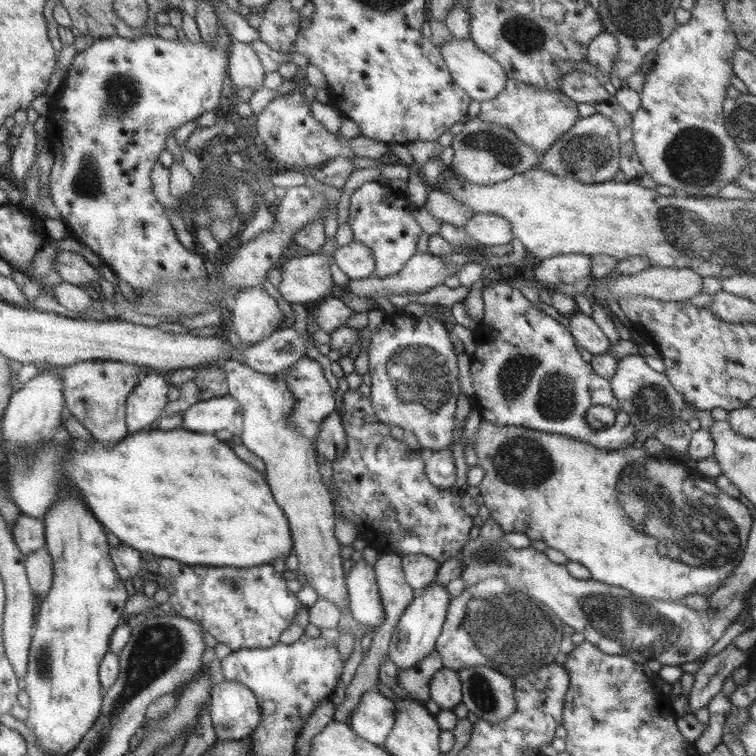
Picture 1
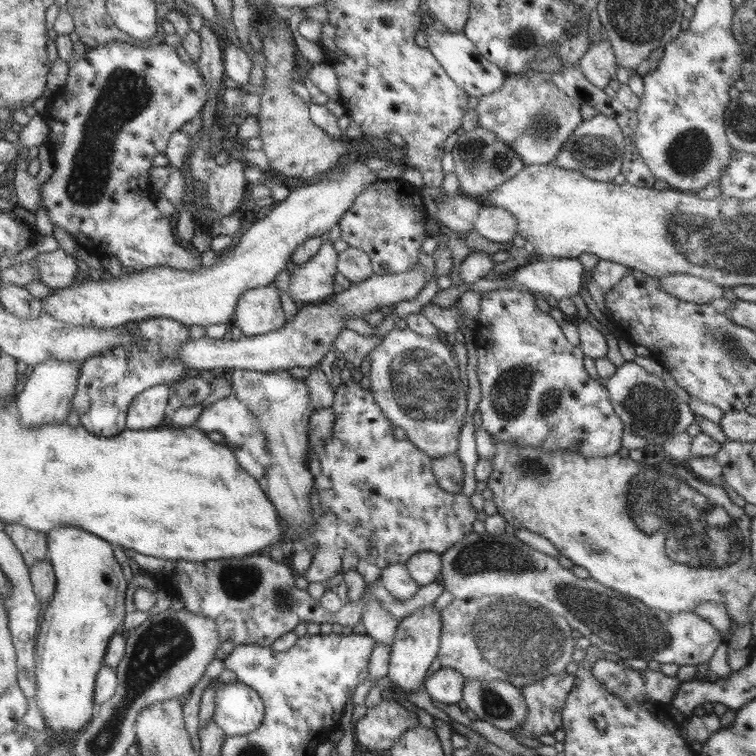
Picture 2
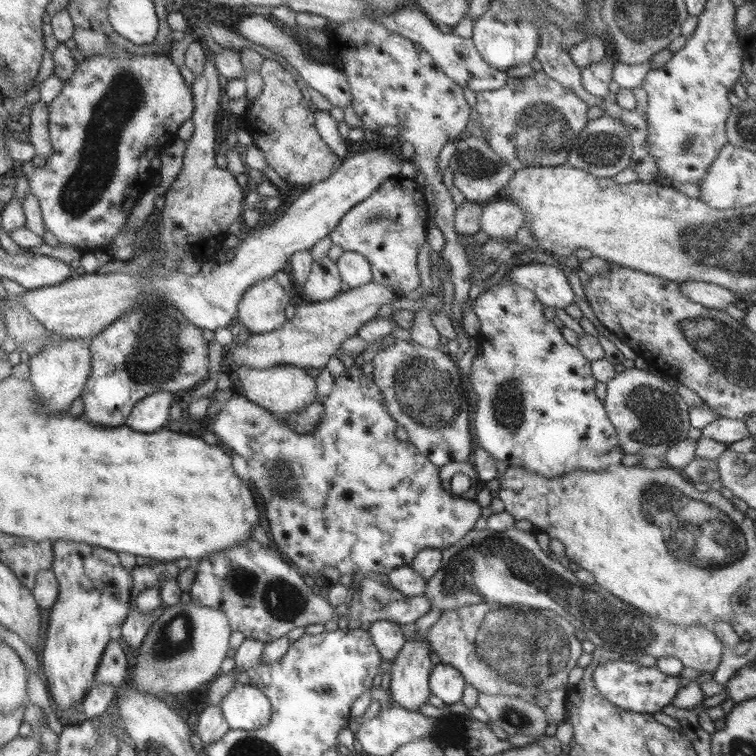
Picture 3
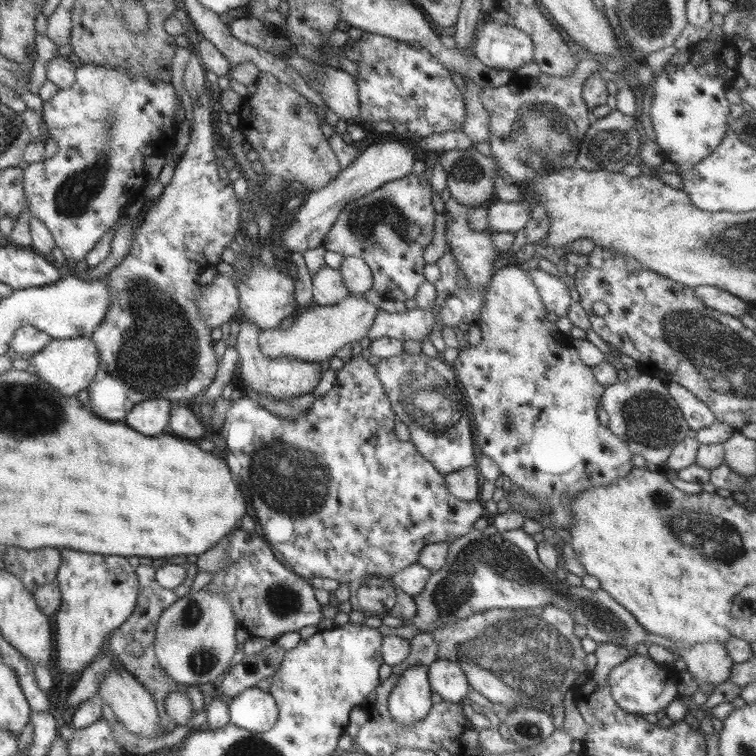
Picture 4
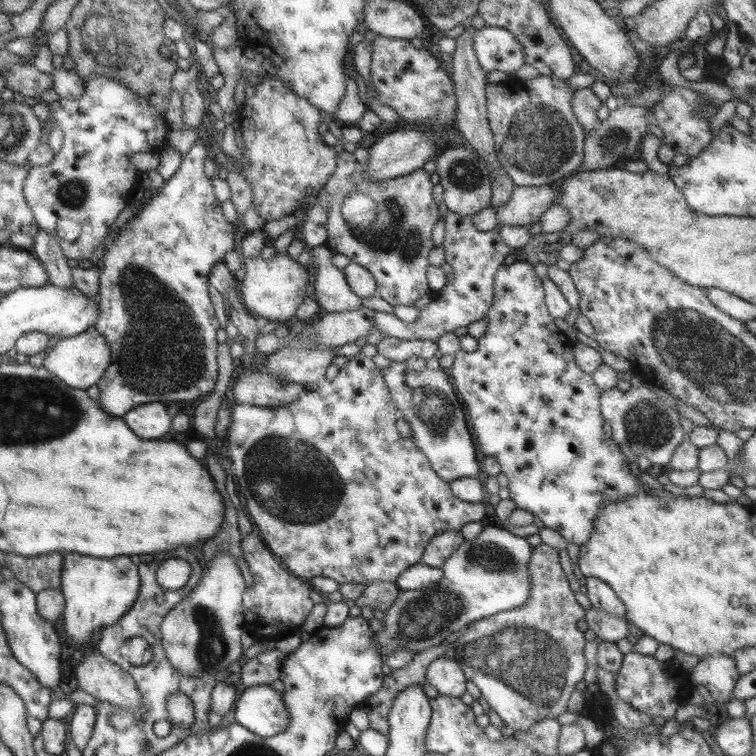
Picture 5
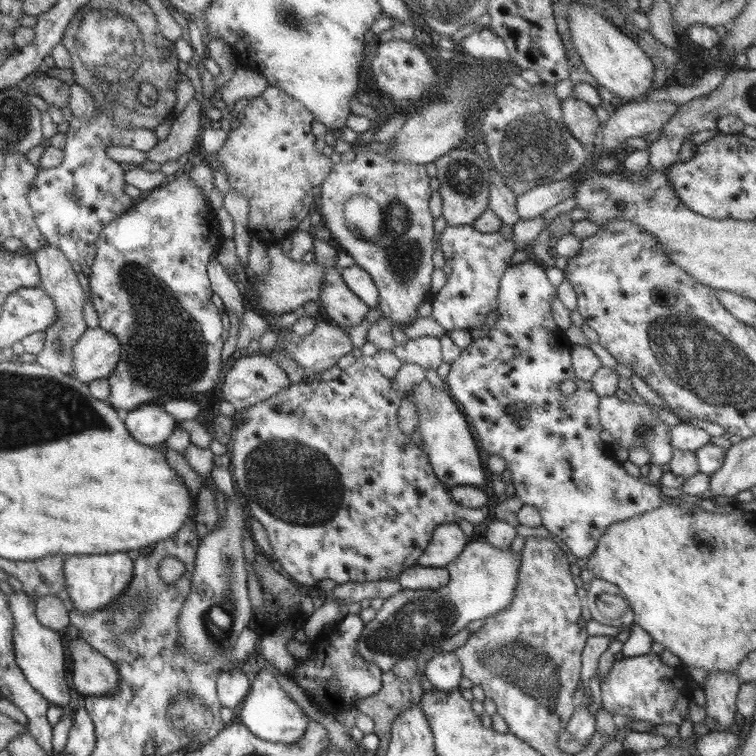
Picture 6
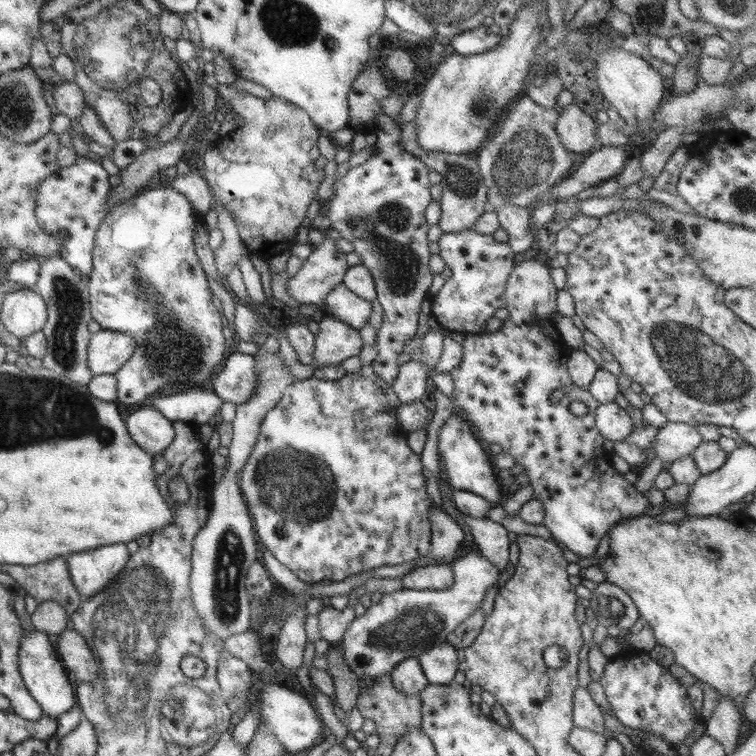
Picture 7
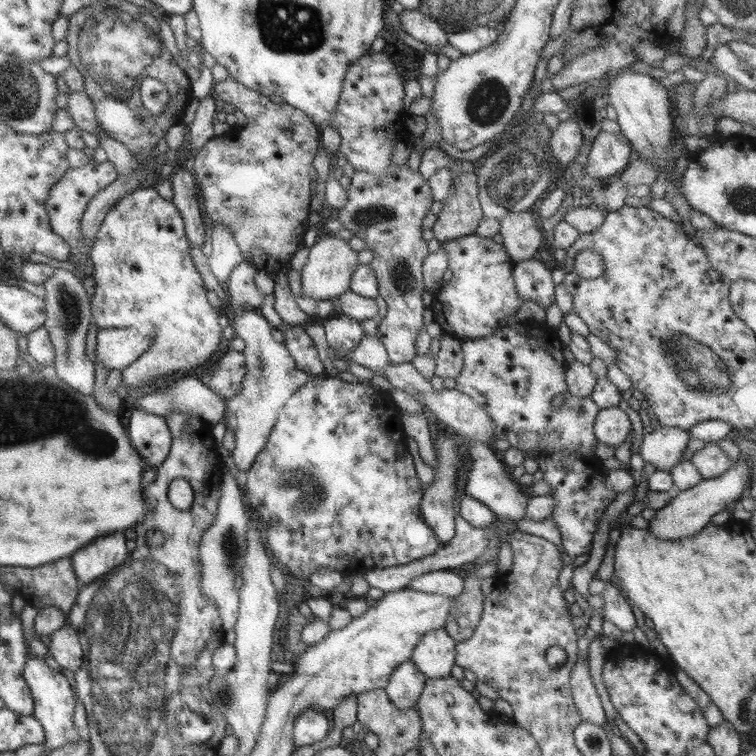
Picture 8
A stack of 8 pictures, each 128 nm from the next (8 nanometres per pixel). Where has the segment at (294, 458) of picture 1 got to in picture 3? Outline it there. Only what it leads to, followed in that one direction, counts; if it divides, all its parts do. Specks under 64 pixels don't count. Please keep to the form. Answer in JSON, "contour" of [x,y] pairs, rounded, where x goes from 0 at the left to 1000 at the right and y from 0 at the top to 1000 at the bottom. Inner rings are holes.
{"contour":[[[369,483],[358,484],[351,489],[335,489],[329,484],[316,484],[310,489],[313,503],[319,505],[317,520],[332,532],[341,534],[347,541],[354,542],[372,558],[377,558],[380,548],[388,548],[397,540],[403,540],[417,530],[418,505],[401,487],[393,484]]]}

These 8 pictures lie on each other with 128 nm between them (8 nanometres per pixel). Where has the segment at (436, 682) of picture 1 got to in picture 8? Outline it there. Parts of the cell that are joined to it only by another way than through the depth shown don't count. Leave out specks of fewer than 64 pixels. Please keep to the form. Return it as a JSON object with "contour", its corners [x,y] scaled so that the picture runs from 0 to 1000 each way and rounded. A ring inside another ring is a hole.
{"contour":[[[587,829],[566,833],[545,857],[541,872],[563,896],[586,897],[599,881],[602,851]]]}

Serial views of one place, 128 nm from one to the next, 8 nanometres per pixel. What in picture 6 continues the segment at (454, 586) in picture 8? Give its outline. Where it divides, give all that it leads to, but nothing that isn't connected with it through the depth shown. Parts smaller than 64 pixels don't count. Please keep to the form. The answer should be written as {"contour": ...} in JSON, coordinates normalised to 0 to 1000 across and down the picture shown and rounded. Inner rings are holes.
{"contour":[[[544,749],[526,759],[525,776],[538,780],[575,780],[590,774],[594,761],[589,751]]]}

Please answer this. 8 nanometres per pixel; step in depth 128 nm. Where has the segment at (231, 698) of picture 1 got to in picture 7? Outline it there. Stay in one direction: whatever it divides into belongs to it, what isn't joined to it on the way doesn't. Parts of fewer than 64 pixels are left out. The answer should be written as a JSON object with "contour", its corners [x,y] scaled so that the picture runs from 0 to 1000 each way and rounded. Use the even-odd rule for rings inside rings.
{"contour":[[[348,899],[348,917],[345,917],[345,947],[341,959],[356,962],[360,972],[376,987],[376,992],[398,999],[409,992],[417,976],[425,971],[429,962],[411,923],[393,918],[377,907],[369,907],[360,899]]]}

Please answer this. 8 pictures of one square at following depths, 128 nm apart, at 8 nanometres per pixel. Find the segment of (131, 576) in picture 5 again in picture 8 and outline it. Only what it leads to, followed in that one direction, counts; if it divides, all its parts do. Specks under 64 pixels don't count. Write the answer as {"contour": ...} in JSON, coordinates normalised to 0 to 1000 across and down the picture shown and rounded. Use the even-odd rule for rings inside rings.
{"contour":[[[144,706],[123,714],[118,722],[102,728],[91,738],[101,766],[111,774],[165,745],[171,733],[165,724],[165,709]]]}

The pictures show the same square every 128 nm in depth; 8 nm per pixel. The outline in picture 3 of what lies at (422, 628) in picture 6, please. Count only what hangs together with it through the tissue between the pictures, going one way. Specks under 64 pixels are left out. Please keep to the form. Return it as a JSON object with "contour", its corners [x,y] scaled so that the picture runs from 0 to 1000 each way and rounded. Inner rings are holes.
{"contour":[[[681,697],[657,704],[644,698],[623,700],[612,712],[585,728],[581,754],[563,767],[562,791],[569,806],[599,807],[622,799],[656,796],[659,800],[694,800],[706,807],[724,806],[751,820],[774,837],[787,856],[816,861],[824,873],[829,865],[857,865],[866,872],[890,868],[903,881],[927,892],[939,892],[951,881],[955,849],[940,832],[922,825],[892,828],[860,817],[786,770],[771,772],[758,757],[726,738],[710,721],[706,704]]]}

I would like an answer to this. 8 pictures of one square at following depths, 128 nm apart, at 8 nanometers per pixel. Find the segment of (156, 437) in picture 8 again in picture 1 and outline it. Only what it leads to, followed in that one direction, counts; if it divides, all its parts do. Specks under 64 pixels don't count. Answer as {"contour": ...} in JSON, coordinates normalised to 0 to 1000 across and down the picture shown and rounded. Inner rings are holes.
{"contour":[[[216,493],[192,495],[168,522],[165,560],[169,573],[190,570],[214,550],[221,534],[222,501]]]}

